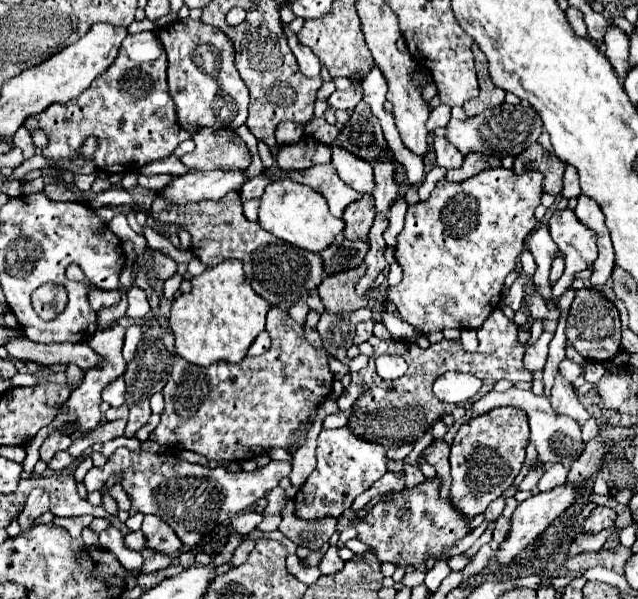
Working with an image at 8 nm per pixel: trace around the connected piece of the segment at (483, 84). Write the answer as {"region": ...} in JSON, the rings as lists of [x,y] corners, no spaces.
{"region":[[[474,45],[472,51],[474,51],[474,57],[476,57],[476,73],[478,73],[478,83],[480,83],[480,95],[476,99],[464,103],[464,113],[468,117],[474,117],[474,115],[478,115],[478,113],[482,113],[486,109],[502,105],[504,95],[506,95],[504,91],[500,91],[500,89],[496,89],[492,85],[492,79],[488,75],[488,61],[486,61],[484,53],[480,51],[480,47]]]}

